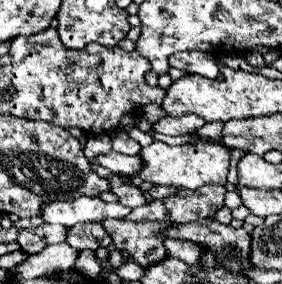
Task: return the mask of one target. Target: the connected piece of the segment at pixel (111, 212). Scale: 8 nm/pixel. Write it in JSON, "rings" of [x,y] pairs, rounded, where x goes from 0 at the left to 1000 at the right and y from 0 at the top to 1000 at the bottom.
{"rings":[[[284,690],[270,704],[241,711],[177,711],[149,732],[149,768],[184,789],[220,789],[234,803],[255,803],[262,789],[287,782],[362,782],[376,768],[447,768],[461,754],[461,732],[433,725],[426,711],[383,718],[355,697],[305,697]]]}

